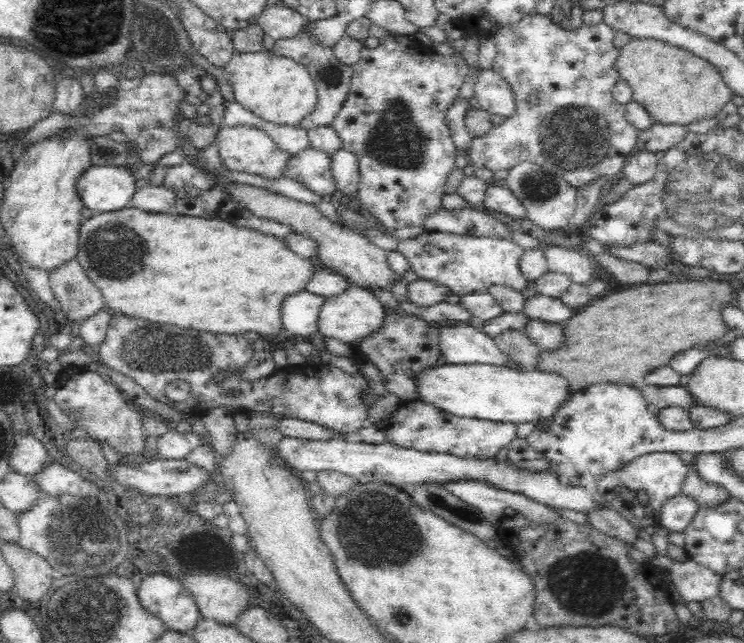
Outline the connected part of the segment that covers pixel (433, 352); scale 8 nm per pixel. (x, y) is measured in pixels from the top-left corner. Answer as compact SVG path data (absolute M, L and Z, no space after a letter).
M385 307L385 318L382 327L374 333L364 336L357 343L358 351L367 355L368 361L376 365L384 380L388 393L396 395L403 401L416 399L414 378L418 372L441 364L441 353L438 348L439 328L406 312Z

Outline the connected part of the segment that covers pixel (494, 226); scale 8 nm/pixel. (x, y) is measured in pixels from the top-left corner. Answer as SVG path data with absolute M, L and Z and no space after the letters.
M472 206L452 211L441 208L426 218L424 228L428 231L488 238L512 239L513 235L506 223L502 223L500 219L492 217L489 213L478 212Z

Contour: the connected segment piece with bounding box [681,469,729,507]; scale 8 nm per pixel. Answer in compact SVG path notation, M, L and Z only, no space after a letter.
M689 471L682 482L681 492L693 498L699 506L718 506L728 498L728 491L722 487L706 482L696 471Z

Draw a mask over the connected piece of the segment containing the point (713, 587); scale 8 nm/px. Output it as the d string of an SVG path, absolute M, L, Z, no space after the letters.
M656 553L656 556L652 556L649 561L659 570L670 573L675 590L685 601L701 603L718 594L718 586L723 576L698 564L692 558L678 562Z

